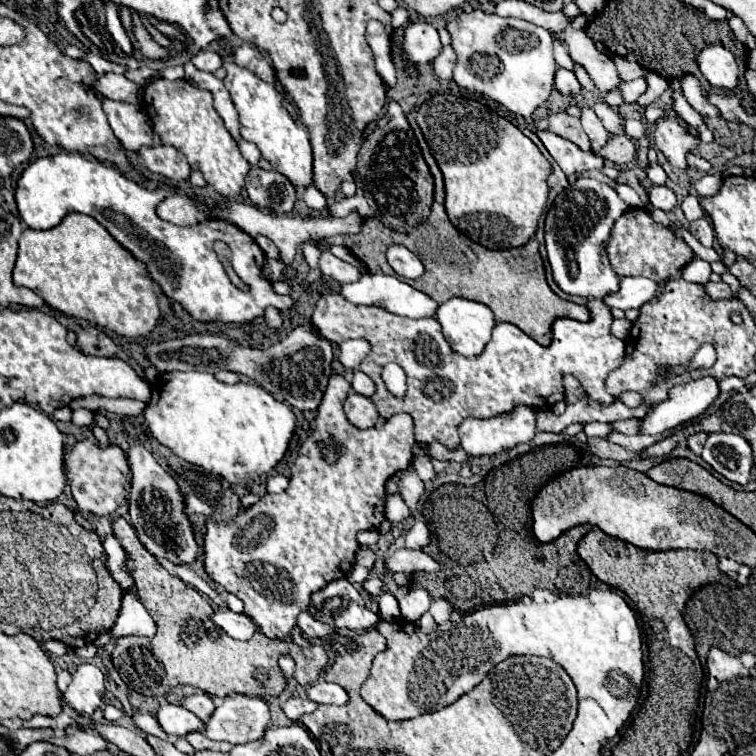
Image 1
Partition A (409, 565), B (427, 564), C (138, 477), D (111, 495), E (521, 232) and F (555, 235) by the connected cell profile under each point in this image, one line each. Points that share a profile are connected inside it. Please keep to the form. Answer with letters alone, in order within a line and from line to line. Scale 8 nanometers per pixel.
A B
C
D
E
F

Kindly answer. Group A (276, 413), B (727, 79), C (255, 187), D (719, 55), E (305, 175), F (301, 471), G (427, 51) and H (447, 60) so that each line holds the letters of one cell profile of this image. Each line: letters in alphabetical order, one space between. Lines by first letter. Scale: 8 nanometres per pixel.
A
B D
C
E
F
G
H

